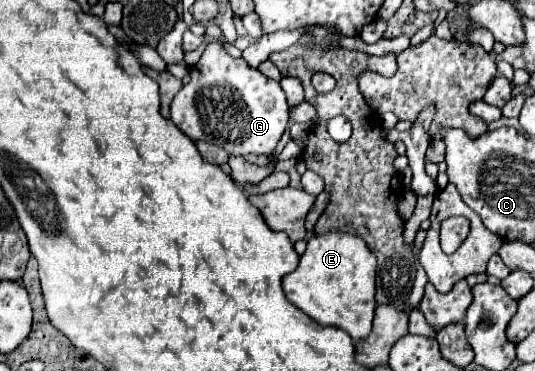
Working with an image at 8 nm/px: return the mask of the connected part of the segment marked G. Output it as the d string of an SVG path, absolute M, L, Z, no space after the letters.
M219 43L207 45L189 75L189 83L171 103L171 121L185 135L193 141L221 145L229 155L269 155L275 151L289 121L287 97L277 81L249 67L243 59L233 59Z

